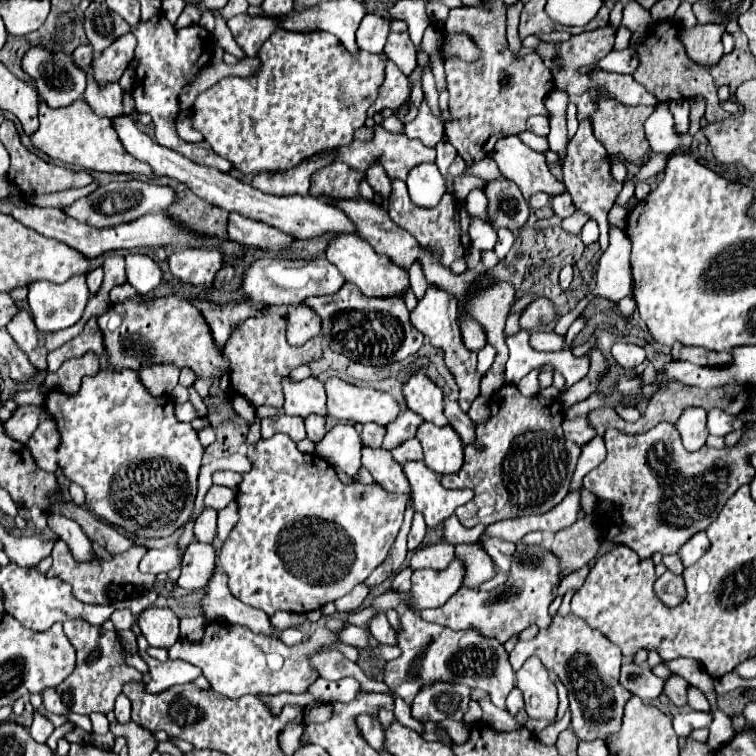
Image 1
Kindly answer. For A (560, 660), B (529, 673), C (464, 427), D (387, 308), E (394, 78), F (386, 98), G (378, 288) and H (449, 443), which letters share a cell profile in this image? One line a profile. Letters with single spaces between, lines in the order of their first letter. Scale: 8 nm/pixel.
A
B
C
D
E F
G
H

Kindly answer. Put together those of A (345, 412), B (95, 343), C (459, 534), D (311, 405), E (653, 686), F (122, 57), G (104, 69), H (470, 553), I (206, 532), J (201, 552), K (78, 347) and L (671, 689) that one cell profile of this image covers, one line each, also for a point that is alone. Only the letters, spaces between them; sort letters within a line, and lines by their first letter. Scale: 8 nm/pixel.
A
B K
C
D
E
F G
H
I
J
L

